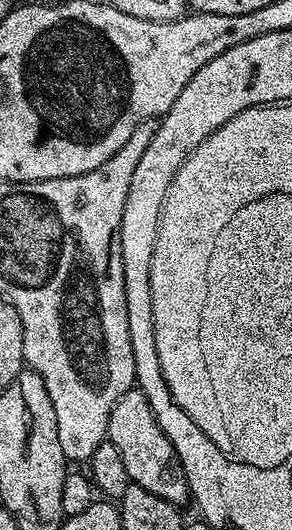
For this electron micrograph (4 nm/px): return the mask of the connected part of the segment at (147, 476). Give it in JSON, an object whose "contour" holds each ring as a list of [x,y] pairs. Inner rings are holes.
{"contour":[[[140,389],[126,391],[114,404],[108,421],[107,441],[112,442],[114,448],[118,448],[122,464],[126,464],[131,485],[146,488],[146,492],[154,492],[154,496],[162,496],[162,500],[170,500],[170,504],[178,507],[183,507],[184,501],[189,501],[186,472],[182,472],[182,460],[178,460],[174,444],[166,440],[166,432],[158,428],[158,420],[154,420],[150,400],[146,400]]]}

